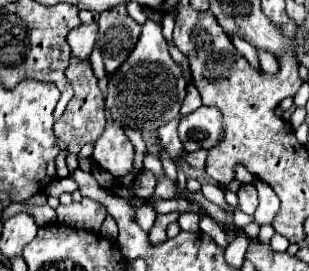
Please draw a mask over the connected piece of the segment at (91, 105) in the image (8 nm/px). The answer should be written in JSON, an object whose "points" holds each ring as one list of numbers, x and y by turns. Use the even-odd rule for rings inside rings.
{"points":[[77,56,69,58,69,66,65,70,65,78,73,86,73,98,69,100,65,114,55,122,55,136,61,138,67,144,67,152,79,154,79,150,85,144,95,144,97,138,105,130,107,114,105,114,105,102,103,102,103,92,97,86,97,78,93,74,91,62,89,60,79,60]]}

